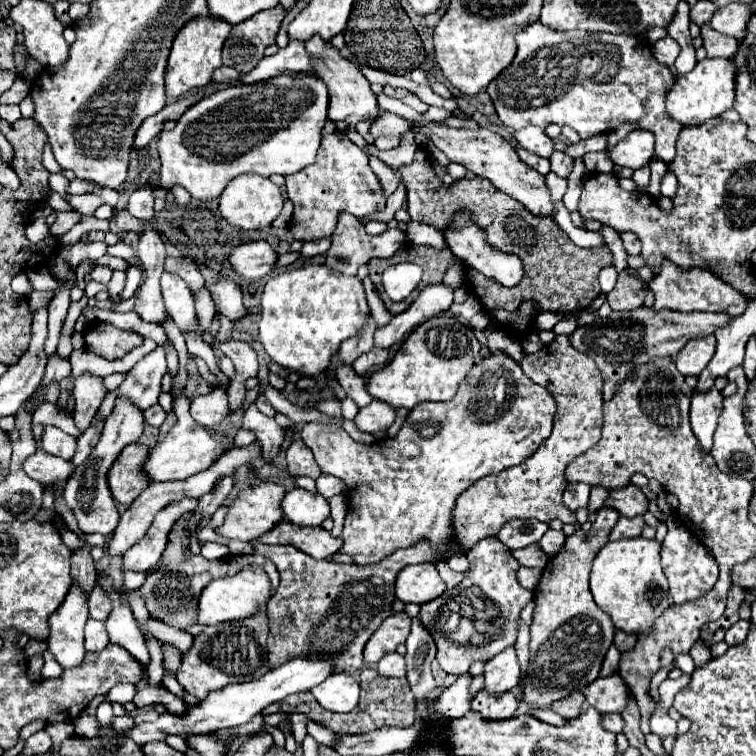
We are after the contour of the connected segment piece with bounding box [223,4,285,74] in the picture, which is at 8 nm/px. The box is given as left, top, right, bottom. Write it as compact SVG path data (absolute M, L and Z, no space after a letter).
M279 4L273 10L263 10L251 16L251 20L233 26L223 46L223 64L239 70L241 74L251 72L263 58L265 48L275 44L283 18L285 8Z

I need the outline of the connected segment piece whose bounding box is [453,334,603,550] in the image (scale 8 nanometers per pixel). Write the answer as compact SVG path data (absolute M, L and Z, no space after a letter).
M563 334L557 336L555 342L545 346L541 352L525 356L521 362L521 370L533 382L545 386L555 398L557 412L553 432L547 440L543 440L541 448L519 466L489 474L459 496L453 512L453 528L457 544L465 550L487 536L495 536L499 528L511 518L537 518L543 522L551 522L557 518L563 524L577 524L575 512L571 512L563 504L563 492L569 484L565 478L565 468L567 464L571 464L571 460L595 446L601 438L603 380L599 376L599 370L595 368L595 362L577 352L571 346L569 338Z

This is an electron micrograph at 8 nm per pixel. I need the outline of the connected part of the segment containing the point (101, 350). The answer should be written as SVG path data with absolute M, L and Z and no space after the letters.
M105 322L91 324L89 332L85 334L85 342L93 354L107 358L107 360L123 358L131 348L141 344L139 334L119 330L111 324L105 324Z

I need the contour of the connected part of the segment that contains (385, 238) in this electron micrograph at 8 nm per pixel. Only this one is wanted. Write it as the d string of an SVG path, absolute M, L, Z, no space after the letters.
M341 214L339 224L333 232L333 242L327 252L327 266L333 270L339 270L343 274L357 274L357 268L361 264L367 264L371 258L391 258L406 242L406 235L398 228L387 229L378 236L369 236L365 228L359 224L359 220L351 214Z

